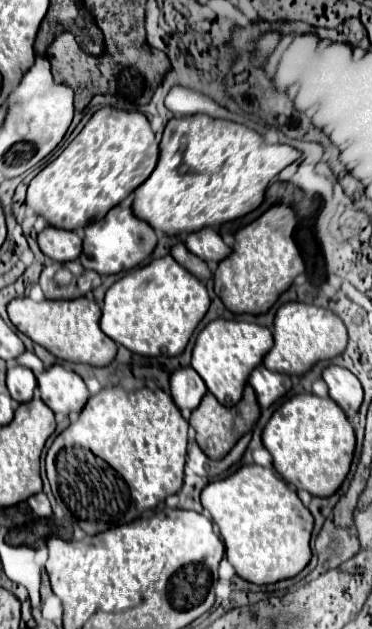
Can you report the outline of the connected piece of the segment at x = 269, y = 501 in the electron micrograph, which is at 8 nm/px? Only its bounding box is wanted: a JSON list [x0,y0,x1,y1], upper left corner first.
[201,465,313,585]

